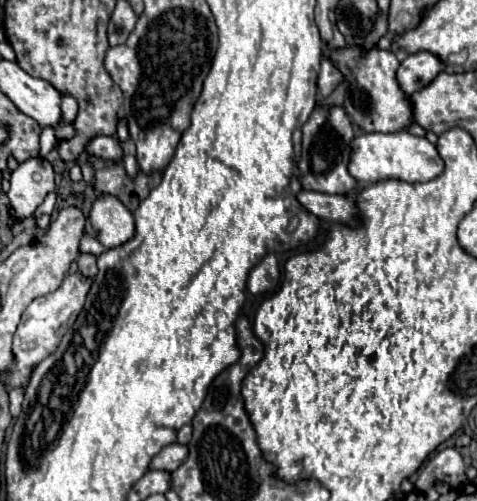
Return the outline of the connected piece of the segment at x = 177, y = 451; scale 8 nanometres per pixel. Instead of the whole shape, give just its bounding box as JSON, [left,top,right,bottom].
[150,442,188,472]

